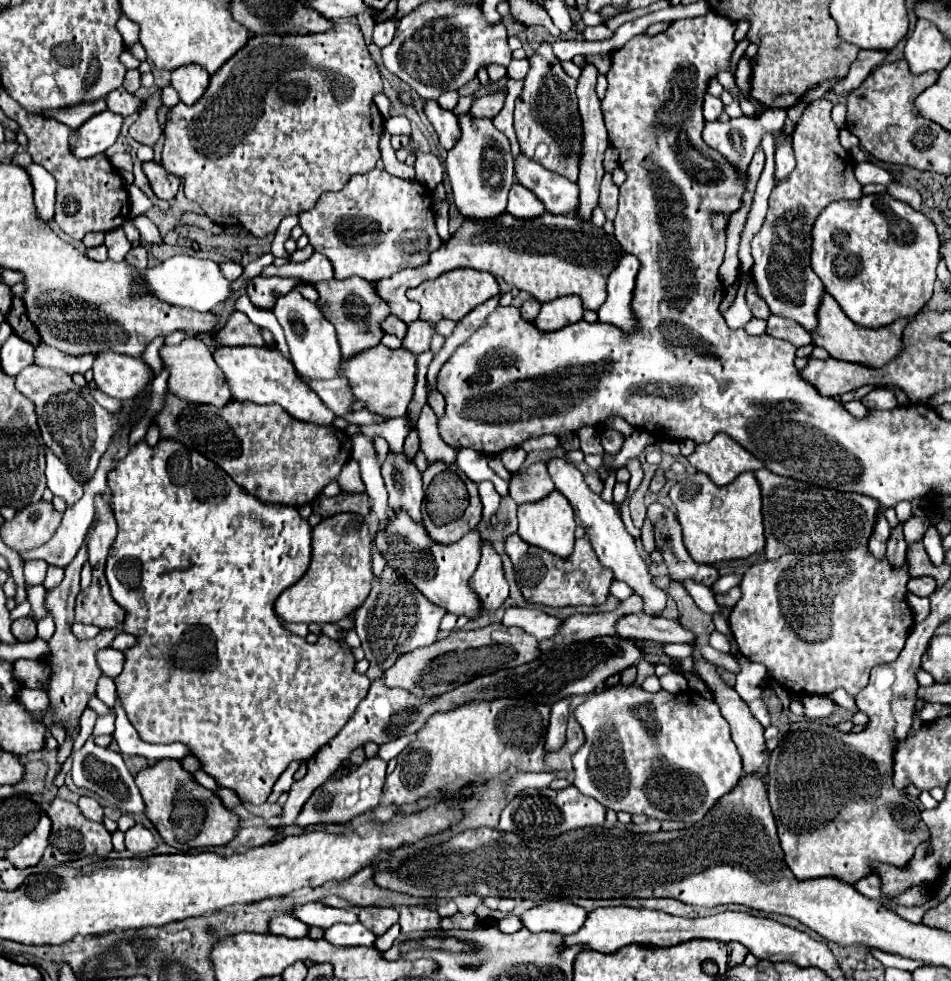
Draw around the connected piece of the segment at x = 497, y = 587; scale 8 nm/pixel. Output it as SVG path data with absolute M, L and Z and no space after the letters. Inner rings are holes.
M488 539L482 541L482 559L470 579L470 587L480 595L484 611L494 611L508 599L508 581L504 577L502 559Z

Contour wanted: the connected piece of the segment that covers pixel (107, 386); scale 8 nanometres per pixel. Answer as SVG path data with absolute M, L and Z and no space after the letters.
M112 351L98 353L92 371L98 389L120 401L134 399L152 381L152 371L142 359Z

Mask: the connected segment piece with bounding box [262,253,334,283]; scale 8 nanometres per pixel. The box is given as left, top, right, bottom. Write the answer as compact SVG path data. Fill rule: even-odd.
M314 253L308 261L304 263L294 263L294 261L288 261L284 267L266 267L262 271L262 275L284 275L284 277L300 277L308 283L312 281L324 281L324 279L332 279L334 277L334 269L332 269L332 263L320 255L320 253Z

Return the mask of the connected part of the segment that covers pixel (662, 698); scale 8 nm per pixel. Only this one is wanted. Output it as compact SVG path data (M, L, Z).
M618 683L614 687L606 687L602 685L600 689L596 689L588 701L584 701L582 705L578 705L574 709L574 717L576 721L582 725L586 741L584 745L572 755L572 763L574 763L574 785L588 797L600 801L606 809L614 809L614 811L626 811L626 813L644 813L650 819L674 819L674 821L686 821L686 823L696 823L700 821L708 809L712 809L712 805L724 795L728 793L728 789L732 789L732 785L738 783L738 779L742 777L742 757L730 737L730 725L728 721L724 721L724 717L720 715L720 709L716 709L716 703L712 699L704 699L694 691L684 691L684 693L668 693L664 689L660 689L658 693L648 693L644 691L640 685L632 683L632 685L624 685Z

